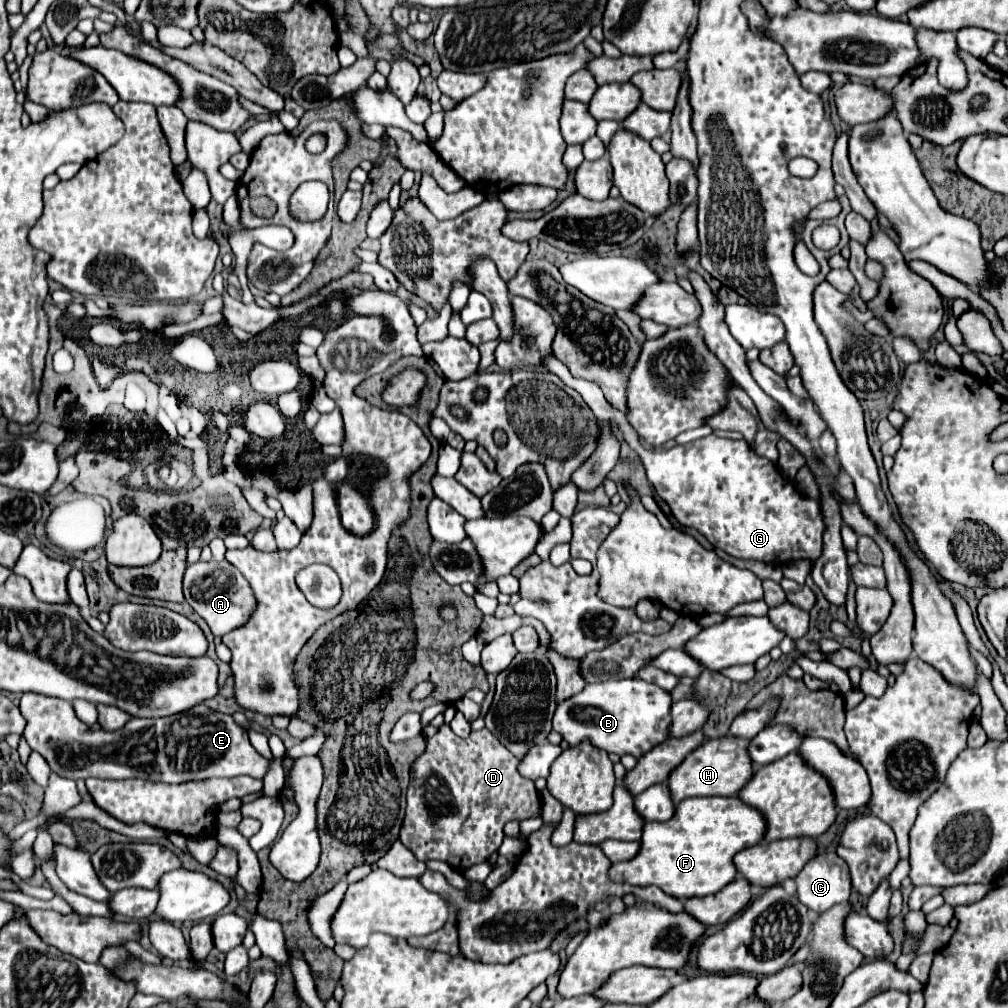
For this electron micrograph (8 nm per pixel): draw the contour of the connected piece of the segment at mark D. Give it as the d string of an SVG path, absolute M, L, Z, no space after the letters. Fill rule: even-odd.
M442 724L438 732L428 738L424 754L420 754L410 766L408 806L400 830L400 842L404 842L418 860L444 860L456 870L466 870L474 864L486 862L488 856L500 848L504 836L502 828L506 822L542 816L542 802L534 782L520 778L520 774L516 774L516 766L518 758L502 746L488 728L472 732L468 738L456 738L452 728Z

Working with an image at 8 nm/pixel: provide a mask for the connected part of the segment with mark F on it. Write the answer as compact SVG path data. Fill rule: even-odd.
M736 796L732 798L686 798L678 804L674 816L668 822L646 822L642 828L640 852L632 860L616 862L610 866L608 876L618 884L632 884L632 886L658 886L672 898L694 898L694 896L708 896L712 892L722 890L728 882L734 880L736 868L732 864L734 854L744 850L746 846L754 846L762 840L766 830L766 822L762 814L746 804L742 804Z

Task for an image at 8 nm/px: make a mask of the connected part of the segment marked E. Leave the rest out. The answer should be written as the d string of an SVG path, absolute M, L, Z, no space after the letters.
M26 692L20 698L20 712L26 718L24 738L30 748L48 760L54 774L72 780L96 776L116 780L148 778L176 784L216 776L232 778L240 774L264 778L268 770L268 760L254 750L248 732L238 726L232 716L210 710L204 704L164 718L132 718L122 730L100 732L98 736L90 736L88 726L76 718L72 704L60 698Z

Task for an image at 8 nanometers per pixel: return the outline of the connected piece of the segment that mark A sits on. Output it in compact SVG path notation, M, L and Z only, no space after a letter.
M200 560L196 564L190 564L184 574L184 598L194 608L194 612L198 612L206 620L214 636L224 636L228 630L242 626L256 606L248 582L244 582L242 574L226 560L222 562Z

